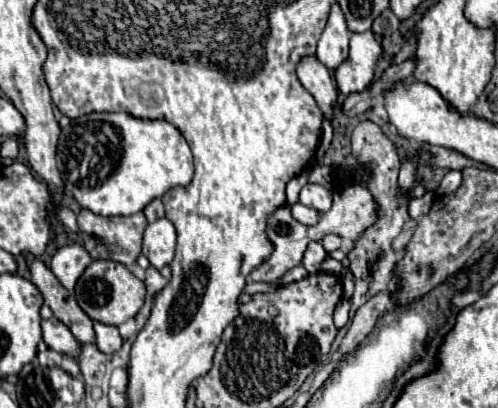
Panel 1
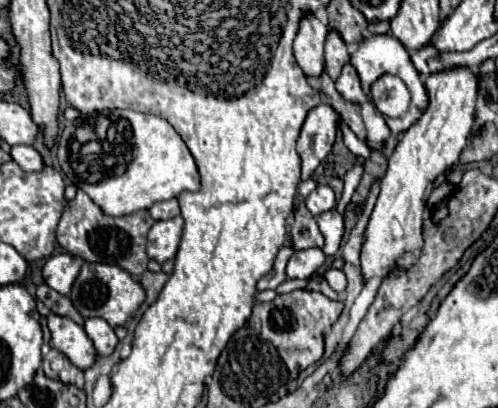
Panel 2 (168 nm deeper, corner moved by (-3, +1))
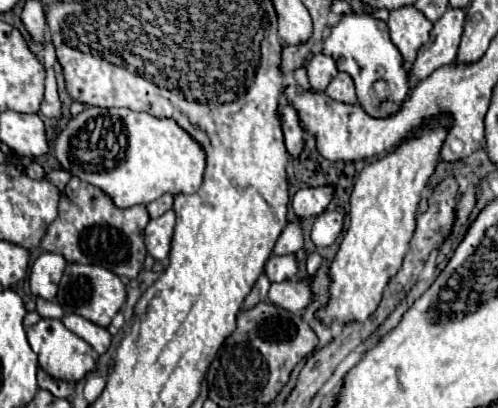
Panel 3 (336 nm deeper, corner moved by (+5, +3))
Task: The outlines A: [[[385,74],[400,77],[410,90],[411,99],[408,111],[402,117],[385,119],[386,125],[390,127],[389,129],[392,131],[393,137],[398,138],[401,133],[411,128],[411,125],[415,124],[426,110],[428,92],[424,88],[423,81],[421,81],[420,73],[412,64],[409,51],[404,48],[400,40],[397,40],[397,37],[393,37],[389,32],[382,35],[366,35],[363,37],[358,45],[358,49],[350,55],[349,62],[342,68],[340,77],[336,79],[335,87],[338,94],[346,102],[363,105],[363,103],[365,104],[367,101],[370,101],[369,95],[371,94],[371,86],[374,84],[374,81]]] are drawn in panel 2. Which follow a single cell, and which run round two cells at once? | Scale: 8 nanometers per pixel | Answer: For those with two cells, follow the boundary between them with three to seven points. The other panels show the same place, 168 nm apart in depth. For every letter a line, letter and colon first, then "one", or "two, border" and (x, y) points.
A: two, border (349, 62), (357, 72), (362, 90), (368, 95)

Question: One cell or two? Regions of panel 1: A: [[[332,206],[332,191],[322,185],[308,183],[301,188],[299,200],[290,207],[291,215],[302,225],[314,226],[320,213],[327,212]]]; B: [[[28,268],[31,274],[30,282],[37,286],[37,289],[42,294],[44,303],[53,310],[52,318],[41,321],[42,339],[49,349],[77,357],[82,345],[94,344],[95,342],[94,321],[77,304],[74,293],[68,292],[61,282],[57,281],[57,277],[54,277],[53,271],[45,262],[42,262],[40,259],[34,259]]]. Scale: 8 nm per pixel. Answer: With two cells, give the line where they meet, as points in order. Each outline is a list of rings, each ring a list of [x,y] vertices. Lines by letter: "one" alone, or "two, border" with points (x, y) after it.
A: two, border (298, 201), (309, 206), (320, 212)
B: two, border (53, 315), (69, 330), (81, 345)

